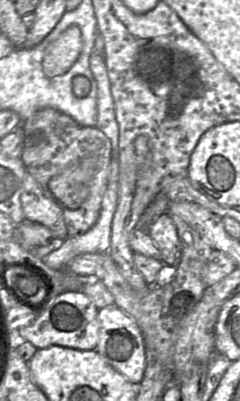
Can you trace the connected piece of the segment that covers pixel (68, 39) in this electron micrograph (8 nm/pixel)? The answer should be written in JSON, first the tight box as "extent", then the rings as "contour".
{"extent":[42,25,82,78],"contour":[[[72,25],[46,48],[42,61],[44,74],[49,78],[65,74],[79,58],[82,48],[81,30]]]}

